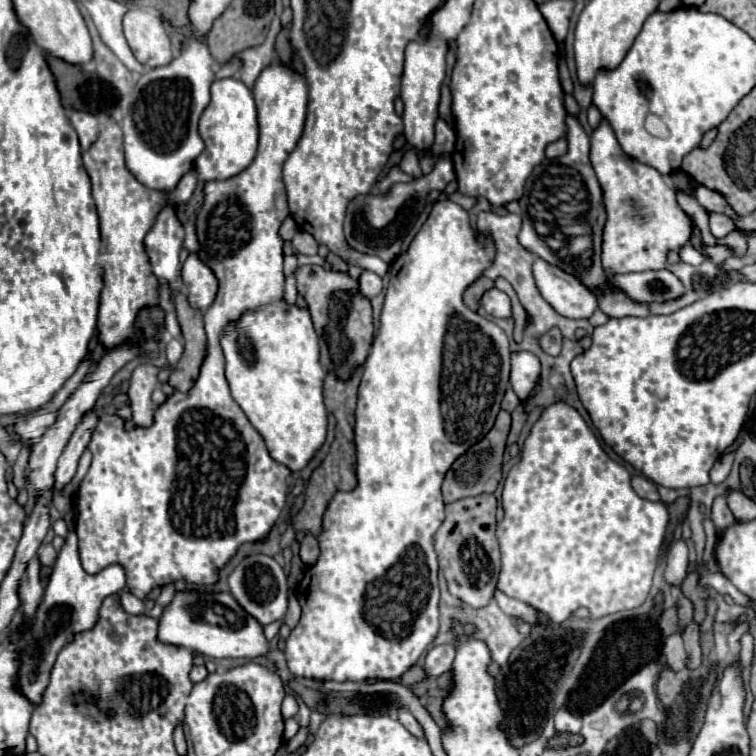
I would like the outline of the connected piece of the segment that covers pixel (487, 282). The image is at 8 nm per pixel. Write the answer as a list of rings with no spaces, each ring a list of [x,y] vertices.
[[[481,276],[479,280],[475,280],[475,282],[465,290],[465,296],[463,296],[465,304],[467,304],[473,312],[477,312],[481,296],[483,296],[491,286],[493,286],[493,280],[491,280],[491,278],[487,278],[487,276]]]

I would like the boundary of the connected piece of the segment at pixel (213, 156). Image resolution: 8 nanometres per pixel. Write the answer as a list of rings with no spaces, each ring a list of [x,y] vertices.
[[[235,78],[215,80],[211,84],[211,102],[201,114],[199,136],[205,142],[205,150],[197,156],[193,168],[203,182],[225,180],[243,172],[257,152],[257,112],[251,90]]]

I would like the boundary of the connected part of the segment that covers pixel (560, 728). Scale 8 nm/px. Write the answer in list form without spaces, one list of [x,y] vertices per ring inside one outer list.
[[[563,708],[555,714],[555,728],[557,728],[557,732],[577,734],[581,730],[581,716]]]

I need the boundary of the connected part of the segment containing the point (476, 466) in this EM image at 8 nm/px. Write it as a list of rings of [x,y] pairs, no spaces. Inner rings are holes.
[[[501,410],[499,416],[497,416],[495,426],[491,428],[491,432],[481,442],[471,446],[465,454],[461,454],[453,462],[451,470],[447,472],[447,476],[443,480],[443,486],[441,486],[445,504],[467,498],[467,496],[477,496],[477,494],[483,494],[483,492],[495,492],[495,488],[497,488],[497,484],[501,480],[501,460],[503,460],[509,430],[511,430],[511,414]]]

